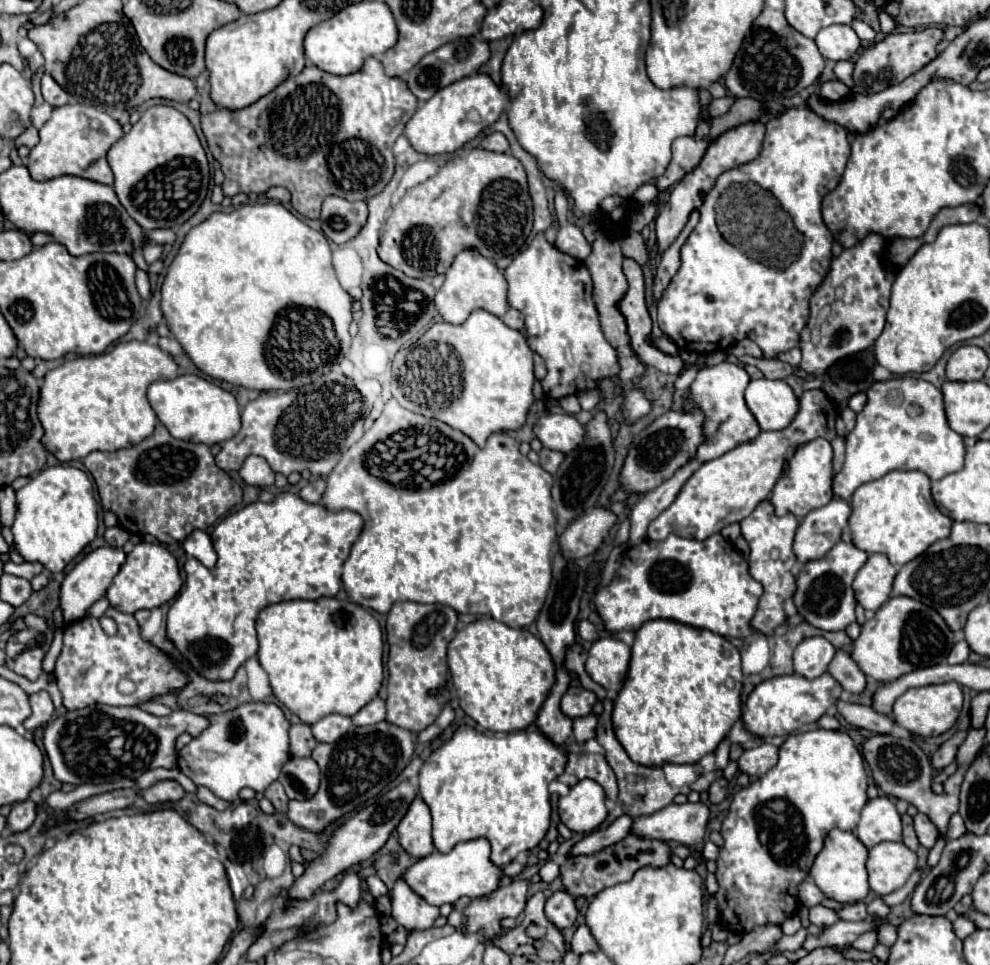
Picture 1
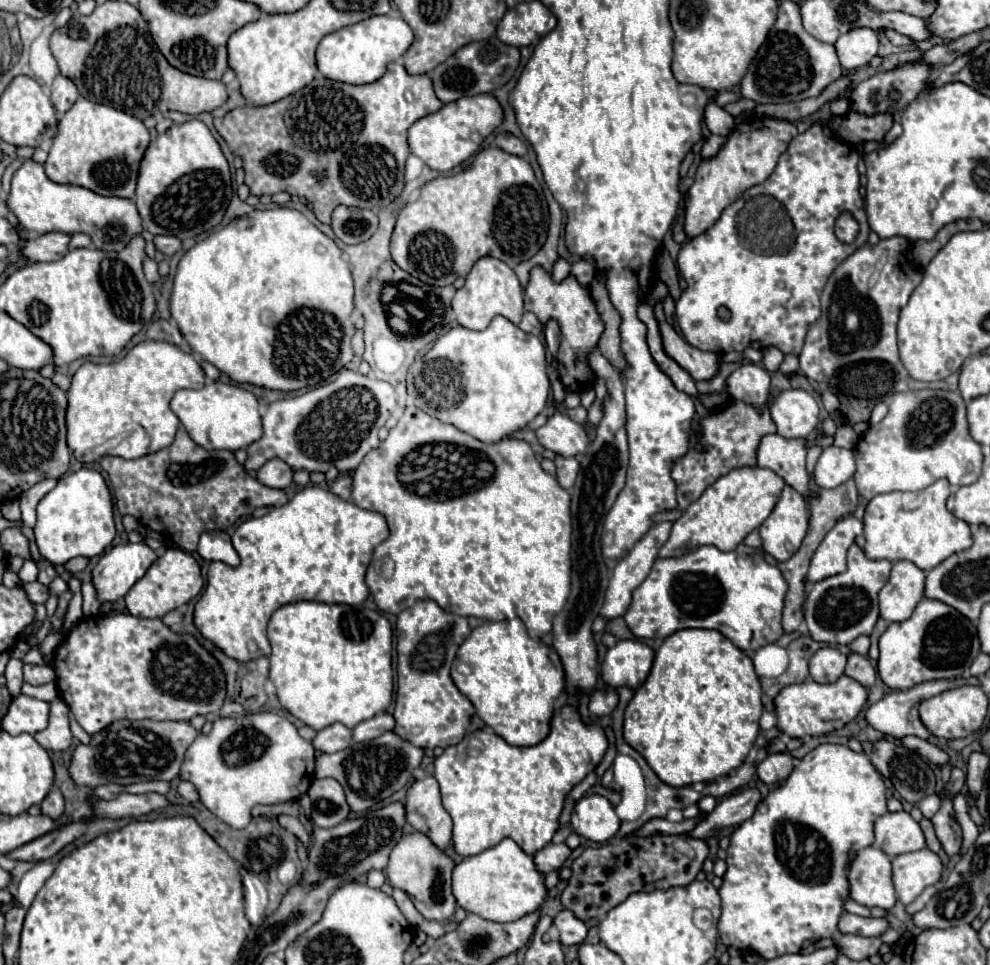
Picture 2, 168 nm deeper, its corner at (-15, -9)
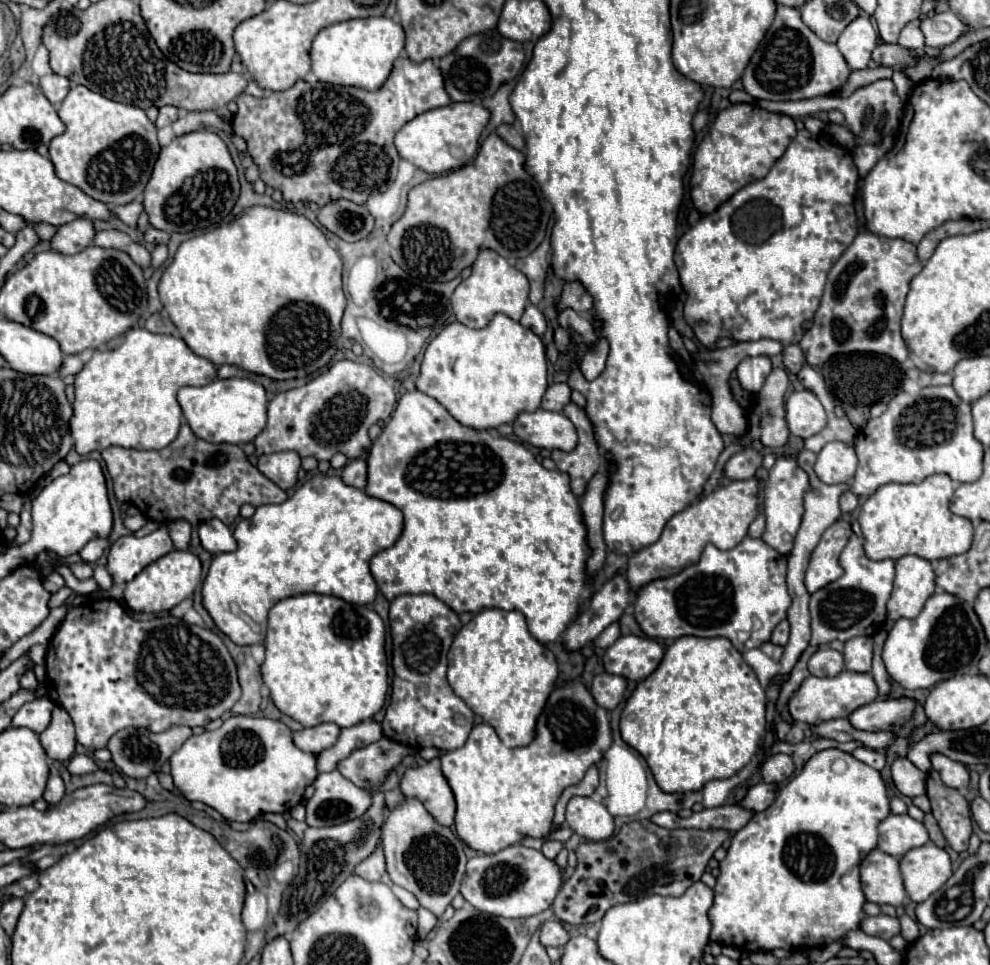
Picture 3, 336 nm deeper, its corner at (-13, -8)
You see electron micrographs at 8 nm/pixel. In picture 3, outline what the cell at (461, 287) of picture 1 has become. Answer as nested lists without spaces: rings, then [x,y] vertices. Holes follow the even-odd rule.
[[[482,250],[478,254],[476,262],[472,264],[472,274],[466,280],[462,280],[452,294],[452,308],[458,322],[470,328],[484,328],[498,312],[510,316],[512,320],[520,320],[526,304],[528,304],[528,278],[518,268],[510,266],[506,258],[502,258],[494,250]]]

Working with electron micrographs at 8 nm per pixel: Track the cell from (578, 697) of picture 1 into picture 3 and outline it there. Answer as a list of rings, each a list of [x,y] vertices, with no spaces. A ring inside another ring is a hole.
[[[608,672],[594,676],[592,688],[590,688],[594,700],[606,710],[614,710],[618,706],[618,702],[624,696],[624,690],[626,690],[626,678],[614,676]]]

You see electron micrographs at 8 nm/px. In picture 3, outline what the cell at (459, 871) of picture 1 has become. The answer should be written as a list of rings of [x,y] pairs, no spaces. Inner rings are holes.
[[[520,844],[508,846],[496,854],[484,854],[468,860],[462,882],[462,896],[478,910],[502,918],[528,918],[550,908],[564,880],[564,870],[540,850]]]

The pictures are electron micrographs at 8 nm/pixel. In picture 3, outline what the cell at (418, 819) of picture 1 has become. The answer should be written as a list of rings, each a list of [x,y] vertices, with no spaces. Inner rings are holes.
[[[440,756],[432,758],[430,762],[408,768],[402,776],[400,788],[404,796],[414,796],[422,800],[426,810],[444,826],[454,824],[454,812],[456,802],[454,794],[450,790],[450,784],[446,782],[442,770],[440,770]]]

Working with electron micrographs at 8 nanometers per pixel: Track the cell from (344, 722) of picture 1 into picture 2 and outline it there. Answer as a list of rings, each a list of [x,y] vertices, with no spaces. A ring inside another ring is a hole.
[[[332,723],[318,731],[316,739],[312,741],[314,749],[320,749],[322,753],[336,753],[342,749],[348,749],[352,743],[352,729],[348,729],[342,723]]]

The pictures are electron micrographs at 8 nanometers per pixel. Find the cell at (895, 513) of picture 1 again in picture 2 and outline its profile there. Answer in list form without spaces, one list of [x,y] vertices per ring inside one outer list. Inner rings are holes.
[[[938,479],[936,483],[932,483],[932,485],[928,485],[928,487],[920,489],[920,491],[912,491],[912,493],[890,491],[890,493],[876,495],[866,505],[866,513],[864,513],[864,537],[866,537],[864,553],[866,553],[866,557],[868,559],[886,559],[886,561],[892,561],[892,563],[906,559],[906,561],[912,561],[922,571],[930,571],[938,563],[948,559],[952,553],[968,549],[972,545],[970,527],[964,521],[956,519],[946,509],[948,495],[950,495],[950,483],[946,479]]]

